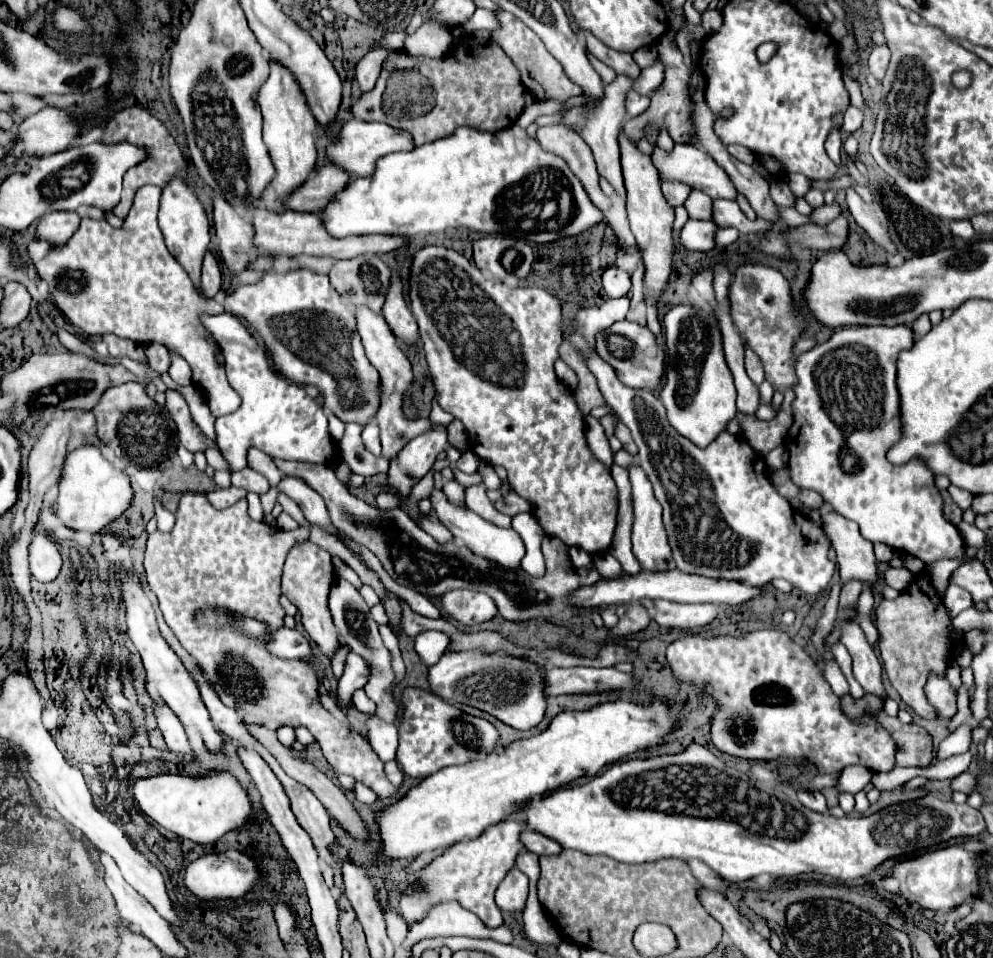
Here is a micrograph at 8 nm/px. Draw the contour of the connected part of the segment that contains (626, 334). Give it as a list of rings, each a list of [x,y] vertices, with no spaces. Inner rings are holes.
[[[615,322],[613,326],[609,326],[607,330],[599,332],[599,338],[595,338],[597,342],[597,350],[599,356],[609,362],[609,366],[613,366],[617,378],[629,386],[629,388],[647,388],[653,390],[665,370],[665,352],[663,348],[657,344],[657,338],[647,330],[647,326],[639,326],[635,322]],[[623,356],[623,358],[617,358]]]

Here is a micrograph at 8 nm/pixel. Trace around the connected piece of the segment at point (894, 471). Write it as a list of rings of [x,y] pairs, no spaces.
[[[847,326],[847,328],[841,328],[837,330],[827,342],[823,344],[817,344],[813,350],[805,352],[799,356],[797,364],[795,364],[795,370],[797,370],[797,386],[793,388],[795,390],[795,402],[793,402],[793,412],[795,412],[795,422],[793,426],[789,428],[789,434],[787,434],[787,442],[785,442],[785,448],[789,450],[791,454],[791,460],[789,460],[789,474],[791,474],[791,480],[799,486],[799,488],[807,488],[807,490],[815,490],[823,496],[825,502],[829,502],[837,514],[841,514],[843,518],[847,520],[853,520],[859,524],[861,528],[861,534],[863,538],[867,538],[869,542],[883,542],[891,548],[895,548],[897,552],[903,552],[903,554],[911,554],[911,556],[917,556],[921,558],[923,562],[935,562],[935,560],[941,560],[941,558],[957,558],[957,560],[967,560],[965,556],[965,542],[959,534],[959,530],[949,524],[943,516],[943,500],[941,500],[941,494],[935,486],[935,474],[929,470],[929,466],[921,460],[921,458],[913,458],[911,462],[907,464],[901,464],[901,466],[895,466],[887,460],[887,450],[899,442],[901,438],[901,412],[899,412],[899,392],[897,392],[897,384],[895,384],[895,378],[897,378],[897,356],[901,350],[909,350],[911,346],[915,344],[915,334],[911,330],[911,326]]]

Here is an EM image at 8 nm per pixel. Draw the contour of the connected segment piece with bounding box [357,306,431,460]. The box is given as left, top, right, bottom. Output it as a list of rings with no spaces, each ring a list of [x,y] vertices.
[[[361,306],[361,308],[357,308],[357,330],[359,330],[361,342],[363,342],[365,354],[367,354],[369,362],[377,368],[379,378],[381,378],[381,380],[379,380],[379,384],[381,384],[381,406],[379,406],[379,410],[377,410],[375,418],[377,418],[379,428],[381,428],[383,456],[385,456],[387,460],[393,460],[393,458],[399,454],[399,450],[403,450],[403,446],[405,446],[411,438],[415,438],[415,436],[419,436],[419,434],[423,434],[423,432],[431,430],[431,420],[409,420],[409,418],[405,418],[405,414],[403,414],[403,400],[405,400],[405,396],[407,396],[407,392],[409,392],[409,388],[411,388],[411,382],[413,382],[413,372],[411,372],[411,364],[409,364],[407,356],[405,356],[405,354],[401,352],[401,348],[397,346],[397,340],[395,340],[393,332],[389,330],[389,326],[387,326],[385,318],[383,318],[383,316],[379,316],[379,314],[375,314],[375,312],[371,312],[371,310],[367,310],[367,306]]]

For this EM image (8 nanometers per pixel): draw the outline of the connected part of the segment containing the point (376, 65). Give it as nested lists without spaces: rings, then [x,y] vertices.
[[[371,50],[369,54],[365,54],[365,58],[357,64],[357,82],[359,82],[359,88],[363,92],[369,92],[375,88],[375,82],[379,78],[379,72],[381,72],[381,64],[383,60],[387,58],[389,50]]]

